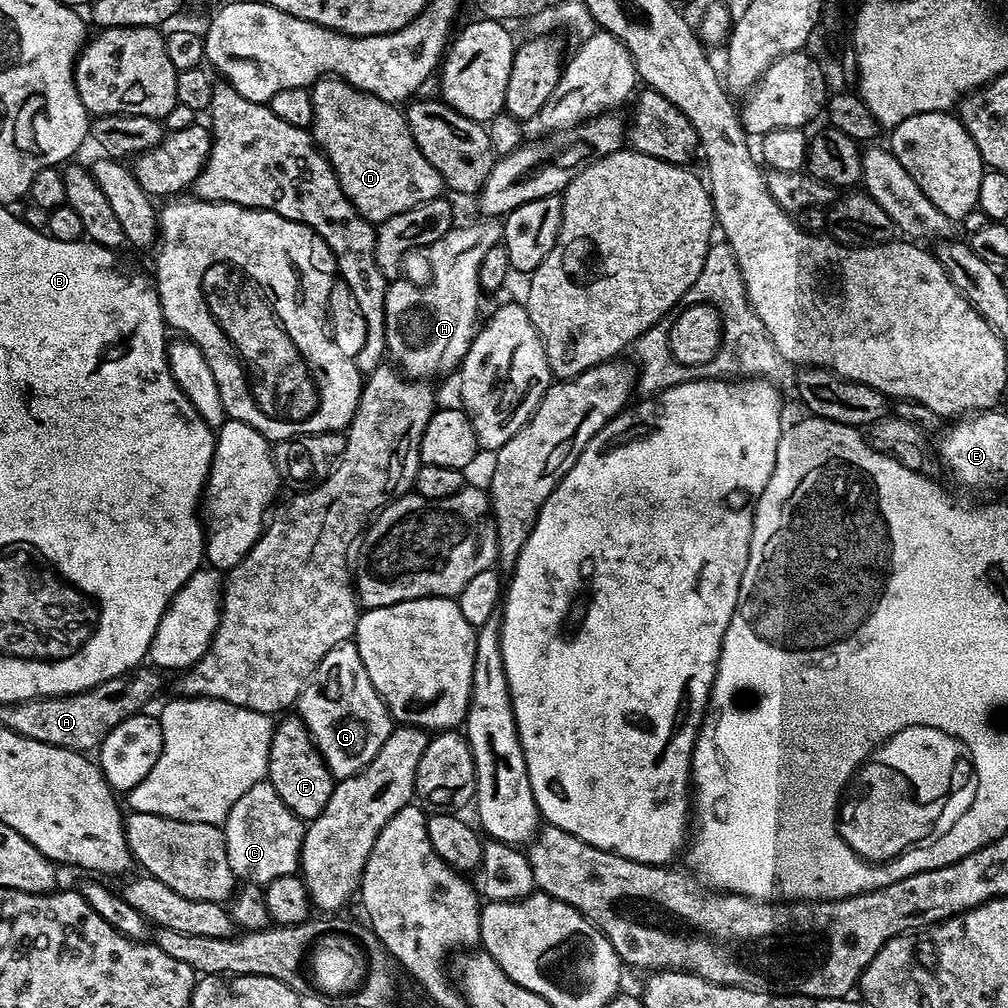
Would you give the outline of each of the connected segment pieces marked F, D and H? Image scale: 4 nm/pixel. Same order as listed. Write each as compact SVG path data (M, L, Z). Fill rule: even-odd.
M297 727L296 733L279 733L270 746L267 779L278 788L278 798L290 806L295 816L305 822L311 822L322 814L326 802L330 802L330 794L334 787L334 777L328 771L328 764L323 756L316 751L308 734L308 729Z
M335 78L317 80L310 91L314 102L314 122L310 129L312 138L316 141L317 149L330 162L346 198L350 198L359 216L379 226L394 218L394 214L402 214L414 206L435 200L445 191L444 180L415 144L405 113L397 105L388 104L382 98Z
M480 218L477 221L465 228L454 226L442 234L438 242L428 245L426 255L432 267L432 284L426 285L421 292L414 281L405 278L397 278L388 285L384 311L387 355L409 378L428 380L443 372L455 373L477 334L476 315L480 312L482 298L479 267L486 252L502 240L499 219Z

